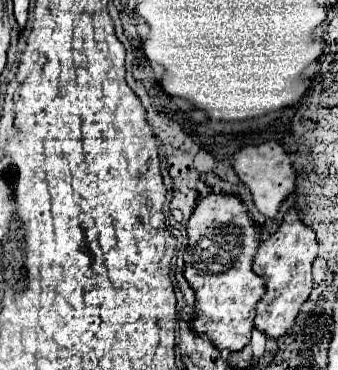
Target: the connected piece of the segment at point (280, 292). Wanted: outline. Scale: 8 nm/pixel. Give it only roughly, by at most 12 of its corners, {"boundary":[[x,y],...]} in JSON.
{"boundary":[[284,216],[260,244],[254,326],[280,340],[312,290],[314,232]]}

